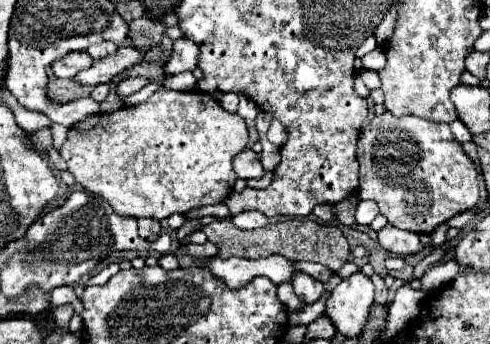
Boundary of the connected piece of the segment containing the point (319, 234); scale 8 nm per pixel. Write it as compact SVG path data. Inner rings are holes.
M216 220L212 224L206 224L202 232L208 236L212 244L218 246L220 258L264 258L270 254L280 254L290 260L306 260L306 262L320 262L322 266L330 268L332 272L338 272L350 258L350 246L346 236L340 228L318 224L314 220L286 220L268 224L258 230L240 230L232 224L232 220Z

